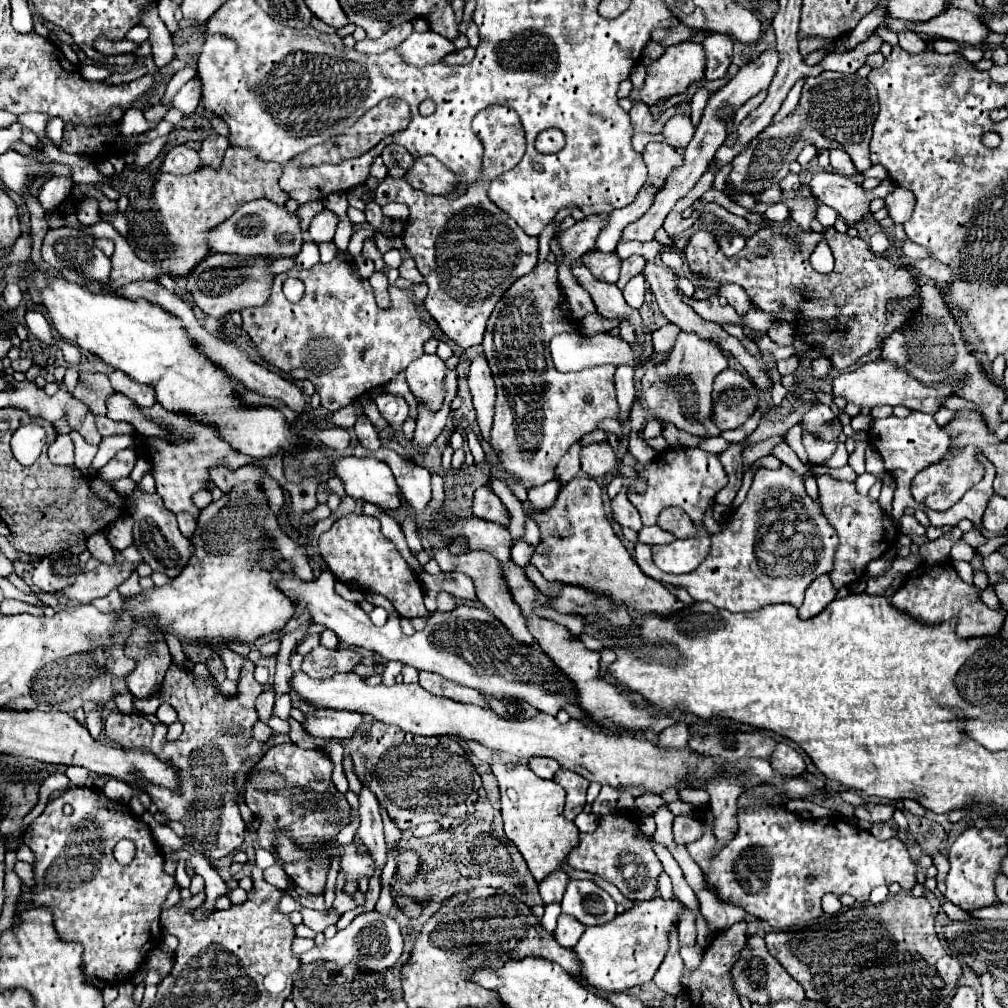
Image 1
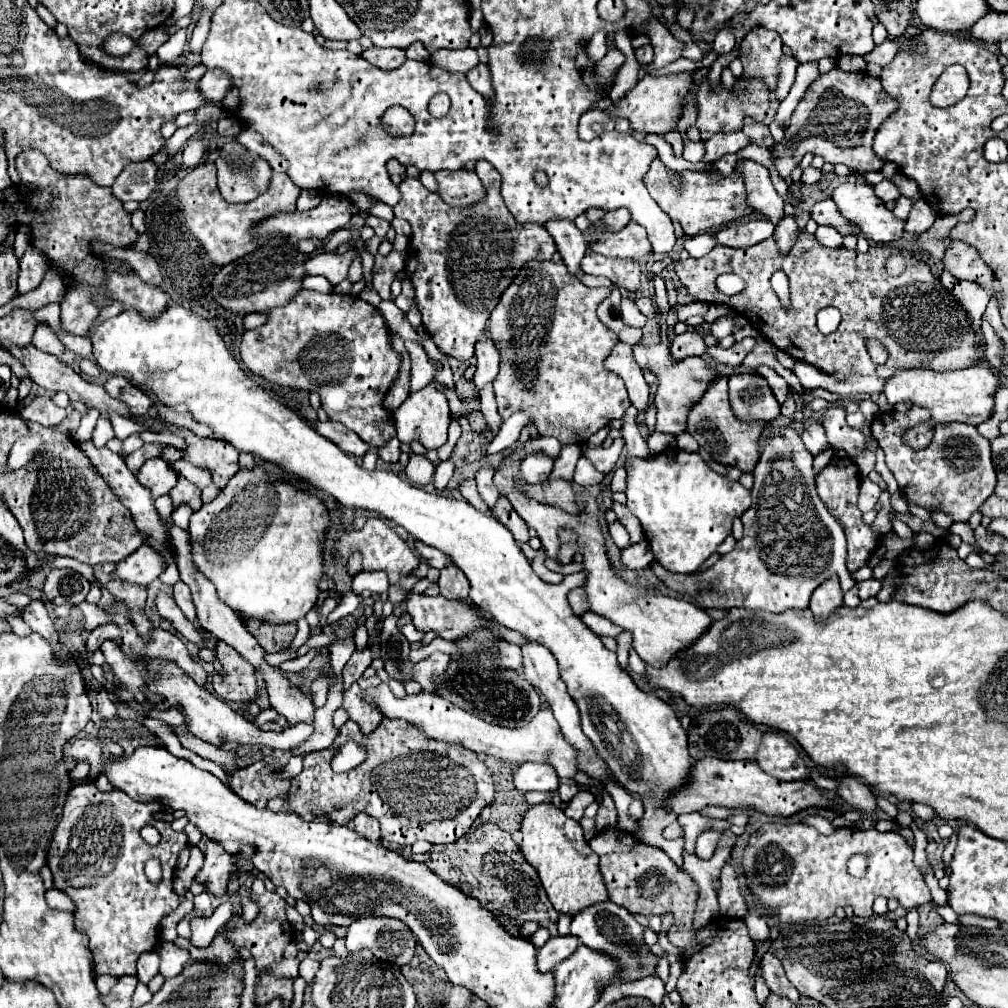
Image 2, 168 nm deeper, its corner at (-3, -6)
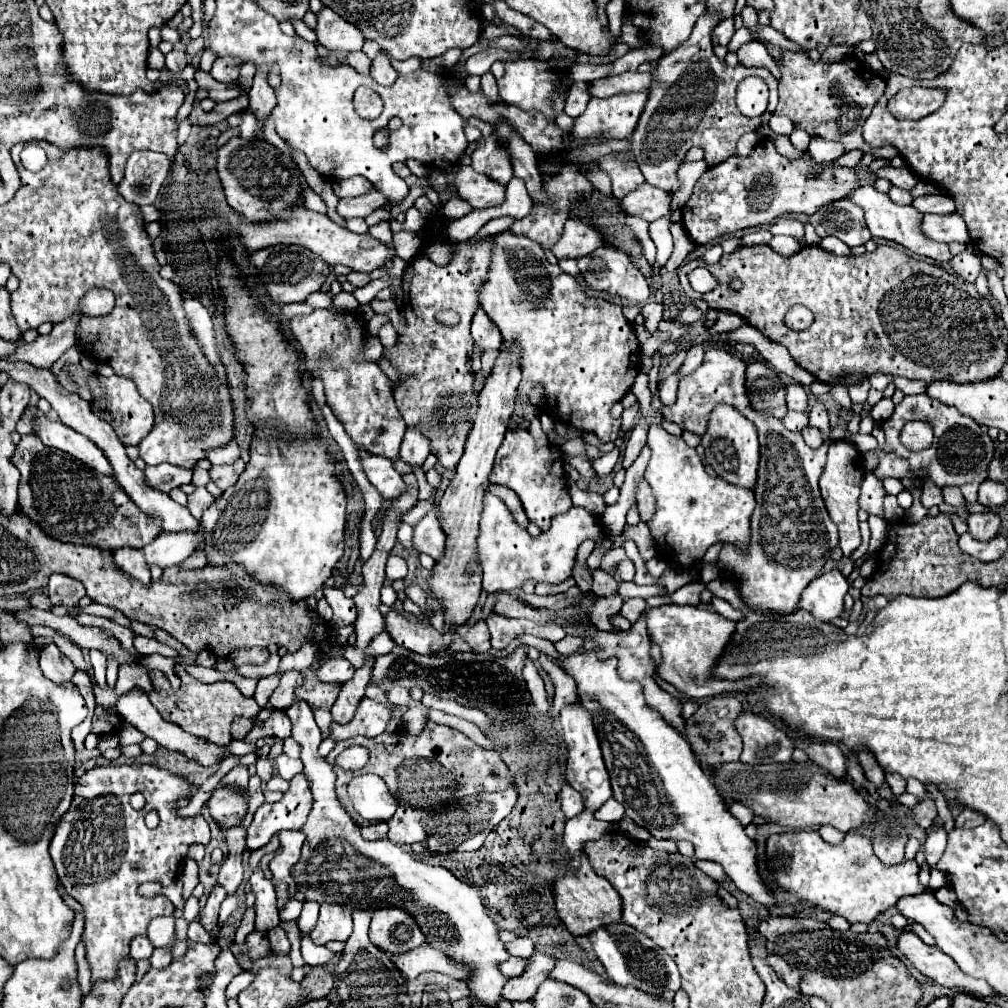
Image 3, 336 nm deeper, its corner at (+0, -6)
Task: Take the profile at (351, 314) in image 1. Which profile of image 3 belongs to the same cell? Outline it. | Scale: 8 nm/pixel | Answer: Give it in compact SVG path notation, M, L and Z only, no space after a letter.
M332 305L328 309L314 309L310 315L296 315L288 325L302 347L306 373L312 379L322 379L326 403L340 419L352 441L362 445L368 453L398 459L406 423L396 409L391 381L378 363L358 361L368 337L362 313L342 313Z

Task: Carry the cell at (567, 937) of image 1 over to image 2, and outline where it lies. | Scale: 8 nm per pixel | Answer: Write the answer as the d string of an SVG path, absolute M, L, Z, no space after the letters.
M551 937L541 949L537 949L537 971L549 973L557 963L561 963L565 957L569 957L577 949L579 941L577 937Z

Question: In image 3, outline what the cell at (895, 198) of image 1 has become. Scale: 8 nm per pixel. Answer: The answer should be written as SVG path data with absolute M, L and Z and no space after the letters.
M926 213L922 217L922 233L926 233L926 237L930 237L932 241L942 241L942 243L968 243L968 231L966 225L962 221L960 215L952 213L952 215L932 215Z

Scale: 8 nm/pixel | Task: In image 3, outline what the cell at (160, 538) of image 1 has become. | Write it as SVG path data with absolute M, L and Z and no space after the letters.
M42 411L36 413L36 419L38 419L38 429L34 433L40 437L40 441L44 445L62 449L62 451L70 453L72 457L80 459L82 463L90 465L94 471L98 471L106 477L114 477L110 461L106 459L102 449L98 449L88 437L82 437L78 431L62 425L60 421L56 421L56 423L48 421Z

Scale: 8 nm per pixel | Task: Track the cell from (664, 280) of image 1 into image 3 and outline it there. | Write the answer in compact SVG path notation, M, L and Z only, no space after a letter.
M786 385L786 403L792 411L806 411L808 395L802 385Z

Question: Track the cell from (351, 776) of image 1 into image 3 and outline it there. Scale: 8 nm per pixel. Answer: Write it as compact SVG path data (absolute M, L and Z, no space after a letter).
M380 821L380 823L372 823L372 825L362 827L362 837L364 837L364 839L368 839L368 841L382 839L382 837L386 837L386 833L388 833L388 825L386 825L384 821Z

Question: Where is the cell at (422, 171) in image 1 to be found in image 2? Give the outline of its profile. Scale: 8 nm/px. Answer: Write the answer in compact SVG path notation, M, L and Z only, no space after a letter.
M459 169L459 171L437 171L439 195L445 203L455 207L469 207L485 199L485 187L479 181L475 171Z

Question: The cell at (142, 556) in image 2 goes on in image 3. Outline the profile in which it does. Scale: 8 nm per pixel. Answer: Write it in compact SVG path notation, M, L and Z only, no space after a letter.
M202 527L196 533L160 533L152 543L148 543L142 551L146 557L146 565L152 567L174 567L190 557L194 549L202 545Z

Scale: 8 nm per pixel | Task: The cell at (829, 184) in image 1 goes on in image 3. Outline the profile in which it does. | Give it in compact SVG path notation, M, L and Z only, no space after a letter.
M876 179L876 183L872 185L860 185L858 189L854 189L854 193L846 195L848 201L852 201L854 205L862 207L864 211L864 221L872 233L872 237L880 237L880 239L888 239L888 241L894 241L894 243L900 243L904 245L906 249L918 253L918 255L924 255L924 257L930 257L930 259L936 259L936 261L948 261L952 257L952 253L948 251L948 245L946 243L936 243L928 237L922 235L920 231L920 219L922 219L922 213L918 213L914 207L902 207L902 205L896 205L890 201L890 197L886 195L892 187L890 181L886 179Z

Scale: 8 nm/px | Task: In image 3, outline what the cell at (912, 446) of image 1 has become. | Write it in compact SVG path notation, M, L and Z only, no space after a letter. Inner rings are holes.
M910 395L904 397L900 405L896 405L894 415L886 421L882 421L882 431L886 435L886 445L892 447L896 457L902 457L910 463L910 473L920 481L932 481L940 489L944 487L962 487L966 483L972 483L976 475L982 475L988 471L988 463L994 455L994 443L988 437L988 433L970 417L960 415L956 409L942 405L940 401L934 401L926 395ZM912 419L924 419L934 427L934 443L928 451L912 453L898 441L898 433L904 427L906 421Z

